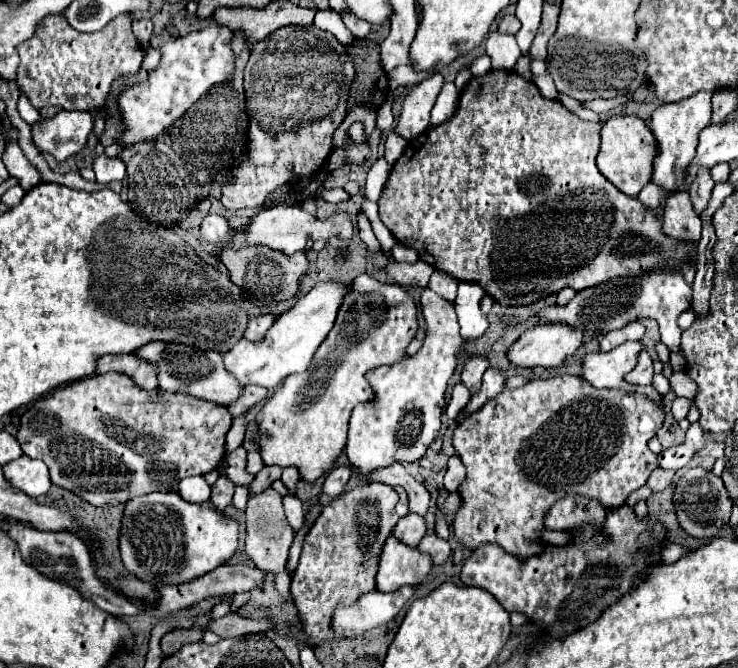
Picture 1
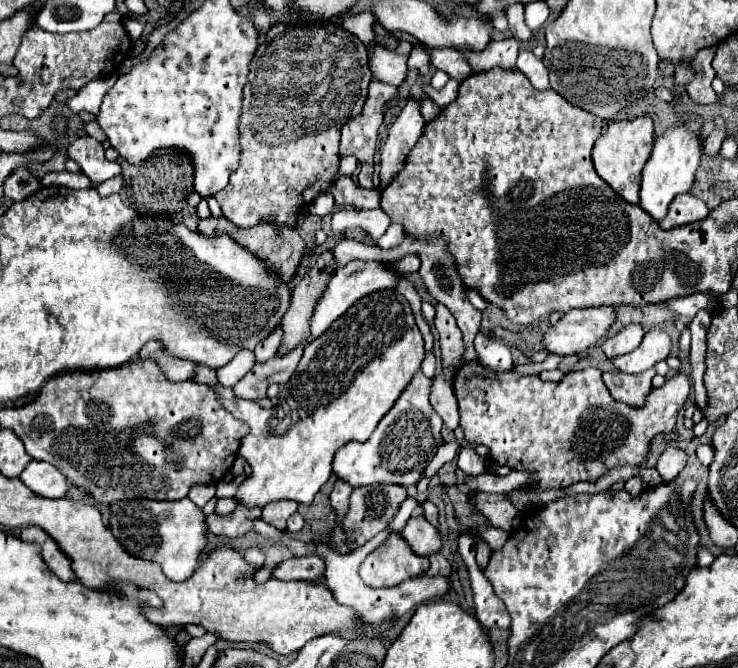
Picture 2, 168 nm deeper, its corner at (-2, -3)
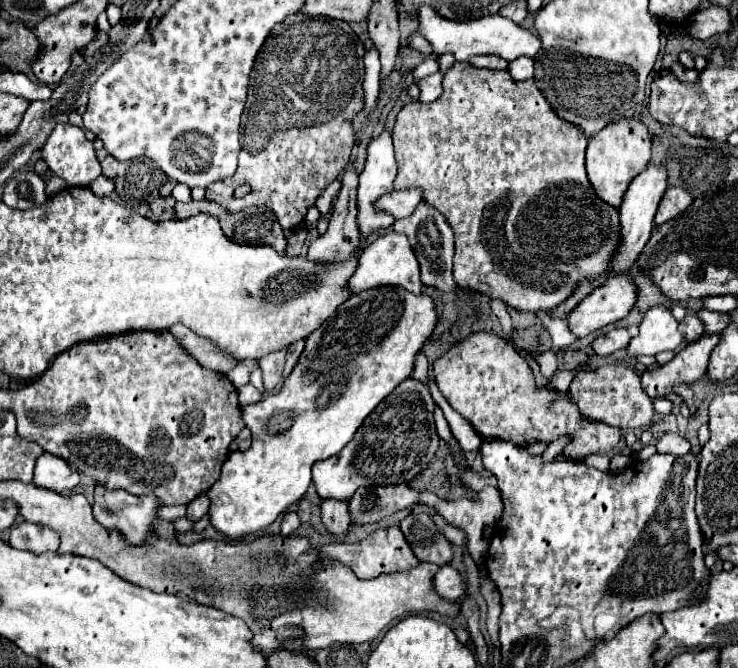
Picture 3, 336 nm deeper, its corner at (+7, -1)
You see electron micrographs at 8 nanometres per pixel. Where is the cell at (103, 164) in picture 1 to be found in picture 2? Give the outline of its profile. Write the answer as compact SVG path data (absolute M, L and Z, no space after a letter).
M91 136L75 138L67 146L67 154L71 160L75 160L81 168L81 172L91 180L93 188L97 188L101 182L121 174L121 166L117 162L109 162L105 158L105 150L99 140Z

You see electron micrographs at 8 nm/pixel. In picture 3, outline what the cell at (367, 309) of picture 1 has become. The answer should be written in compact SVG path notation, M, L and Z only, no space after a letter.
M382 286L354 294L342 302L334 316L326 318L324 324L306 338L304 352L292 374L284 378L280 392L244 406L242 422L252 432L252 446L246 452L231 453L222 466L222 476L208 490L212 526L230 538L240 538L270 526L278 514L298 502L312 482L312 464L338 454L340 448L354 438L364 418L412 374L414 356L420 352L434 326L436 312L430 296L414 296L404 288Z

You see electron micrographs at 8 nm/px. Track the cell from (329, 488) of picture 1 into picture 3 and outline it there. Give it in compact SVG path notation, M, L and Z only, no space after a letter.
M322 500L322 522L332 534L344 534L350 528L348 504L344 500Z

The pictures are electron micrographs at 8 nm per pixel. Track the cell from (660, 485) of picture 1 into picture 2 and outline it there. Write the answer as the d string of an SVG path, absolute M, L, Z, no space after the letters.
M669 446L669 448L661 454L661 458L659 458L659 462L657 462L657 472L661 474L663 482L671 482L671 480L675 480L677 474L685 468L685 464L687 464L687 454L685 454L685 450L675 448L675 446Z

